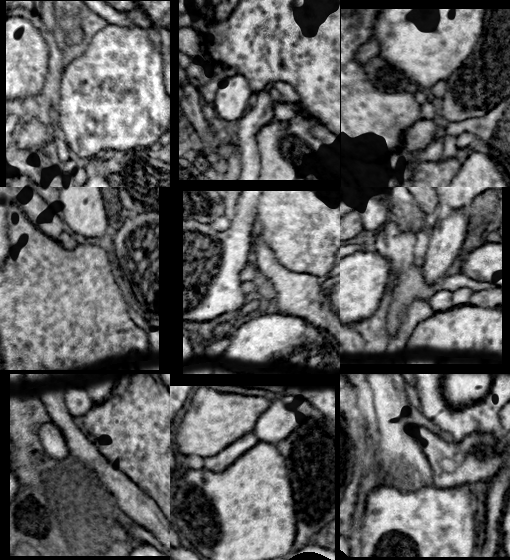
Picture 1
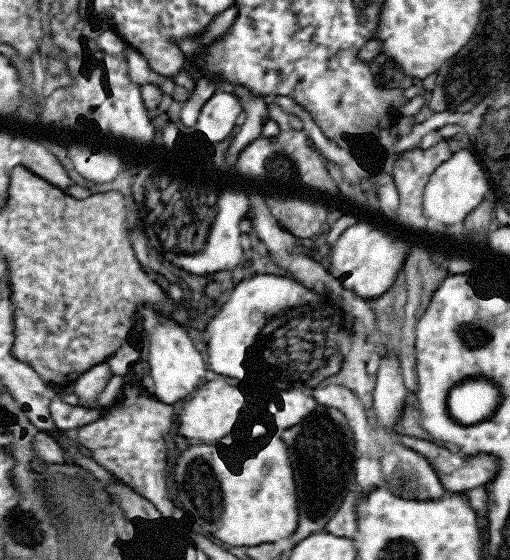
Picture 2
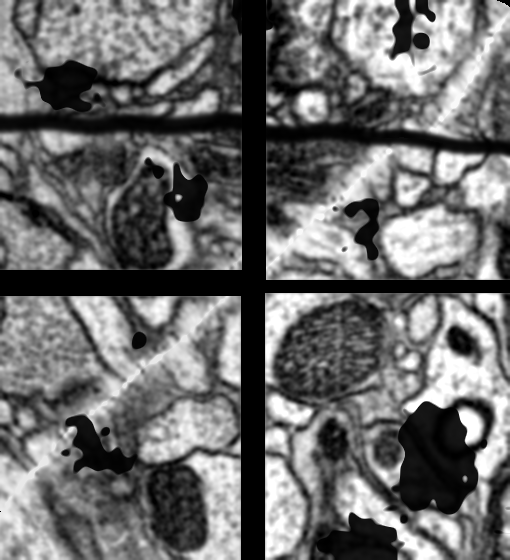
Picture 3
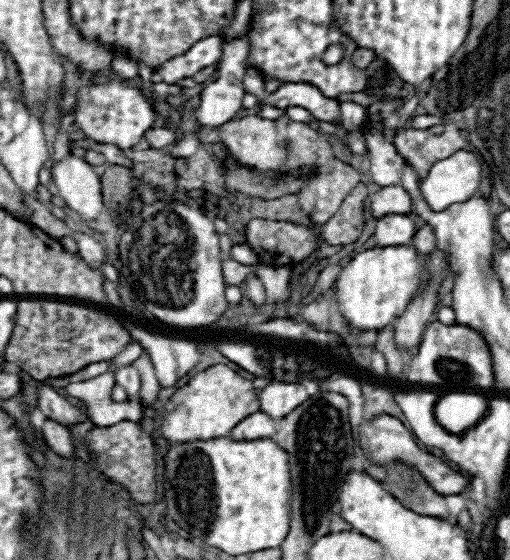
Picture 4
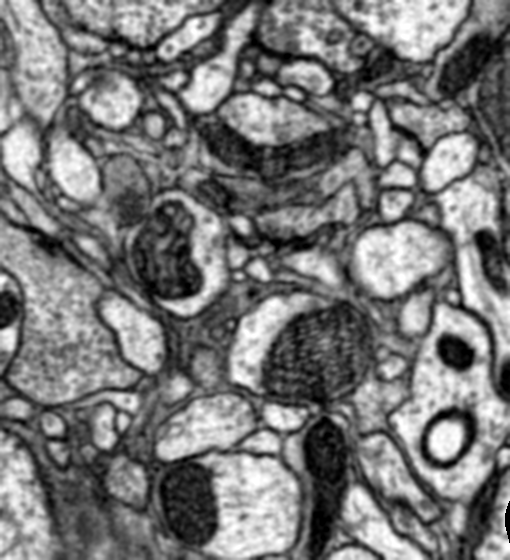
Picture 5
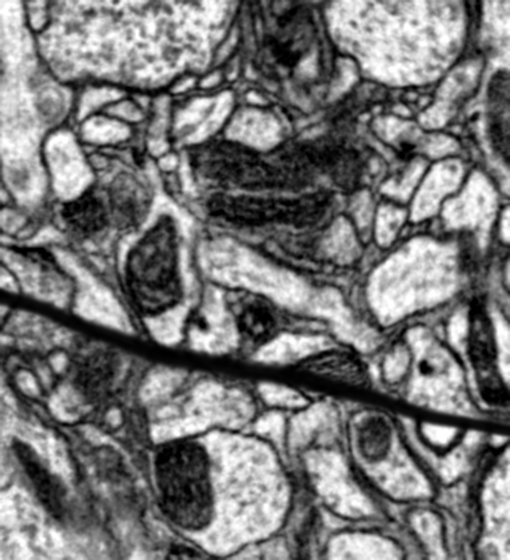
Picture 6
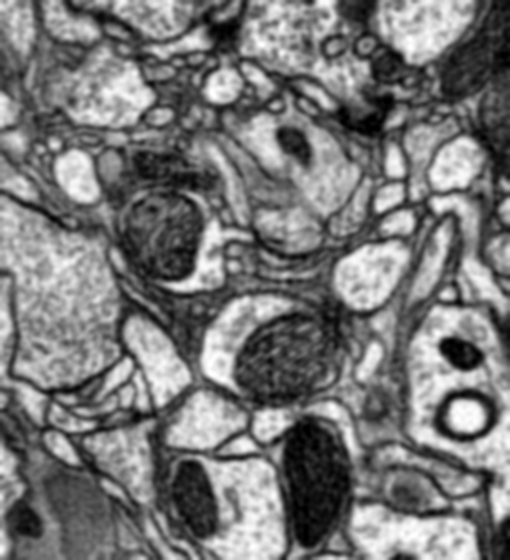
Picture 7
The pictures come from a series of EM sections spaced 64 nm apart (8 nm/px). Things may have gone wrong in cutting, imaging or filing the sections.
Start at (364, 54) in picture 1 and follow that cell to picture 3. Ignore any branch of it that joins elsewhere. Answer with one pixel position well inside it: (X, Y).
(356, 87)

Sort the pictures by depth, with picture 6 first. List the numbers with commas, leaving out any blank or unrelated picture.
6, 3, 5, 4, 7, 2, 1

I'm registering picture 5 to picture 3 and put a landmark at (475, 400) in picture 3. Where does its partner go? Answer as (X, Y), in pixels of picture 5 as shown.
(456, 415)

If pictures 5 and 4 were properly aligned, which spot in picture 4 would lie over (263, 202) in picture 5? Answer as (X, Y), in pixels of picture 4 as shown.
(261, 215)

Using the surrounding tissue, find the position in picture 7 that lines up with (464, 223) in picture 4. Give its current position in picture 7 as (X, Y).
(463, 208)

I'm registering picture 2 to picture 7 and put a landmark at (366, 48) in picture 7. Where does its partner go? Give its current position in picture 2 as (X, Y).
(364, 60)

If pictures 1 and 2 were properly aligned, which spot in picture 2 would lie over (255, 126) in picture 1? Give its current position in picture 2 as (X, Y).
(241, 148)

